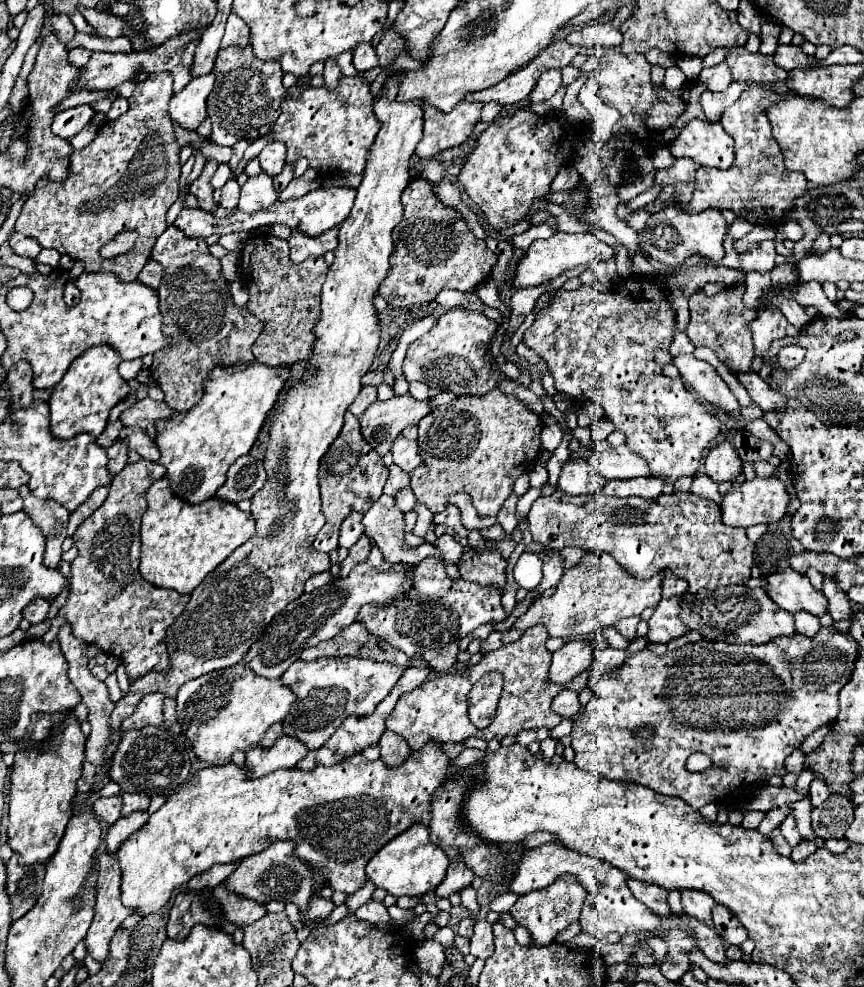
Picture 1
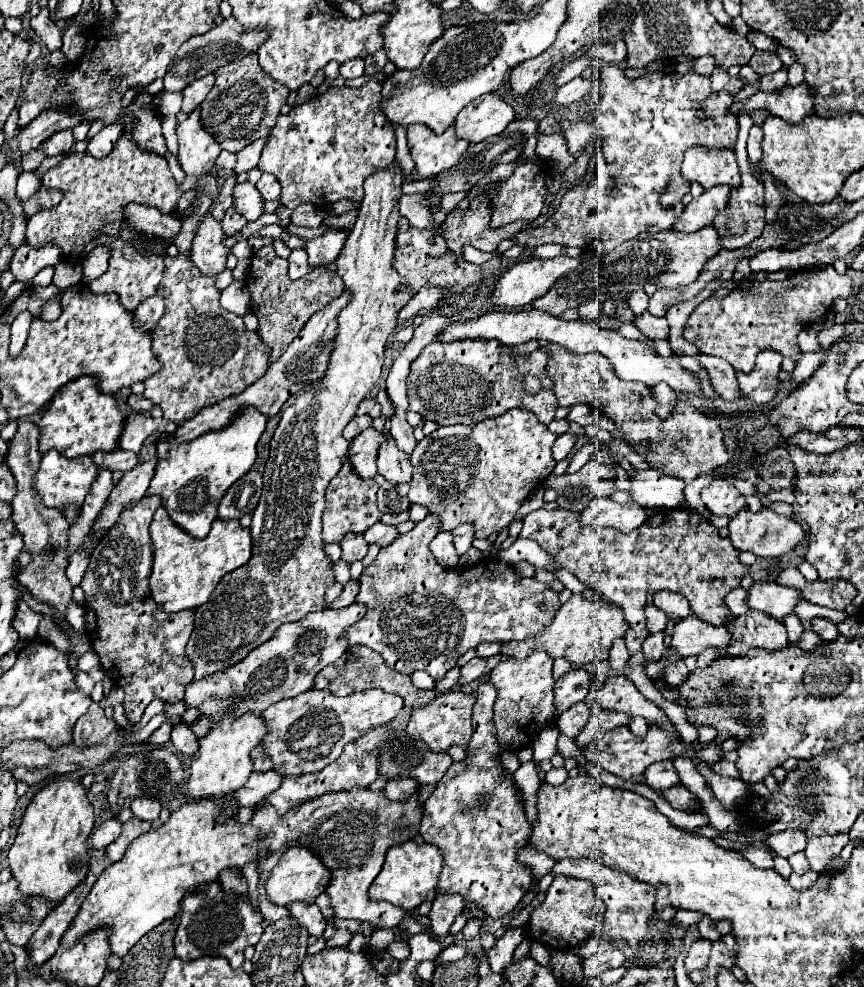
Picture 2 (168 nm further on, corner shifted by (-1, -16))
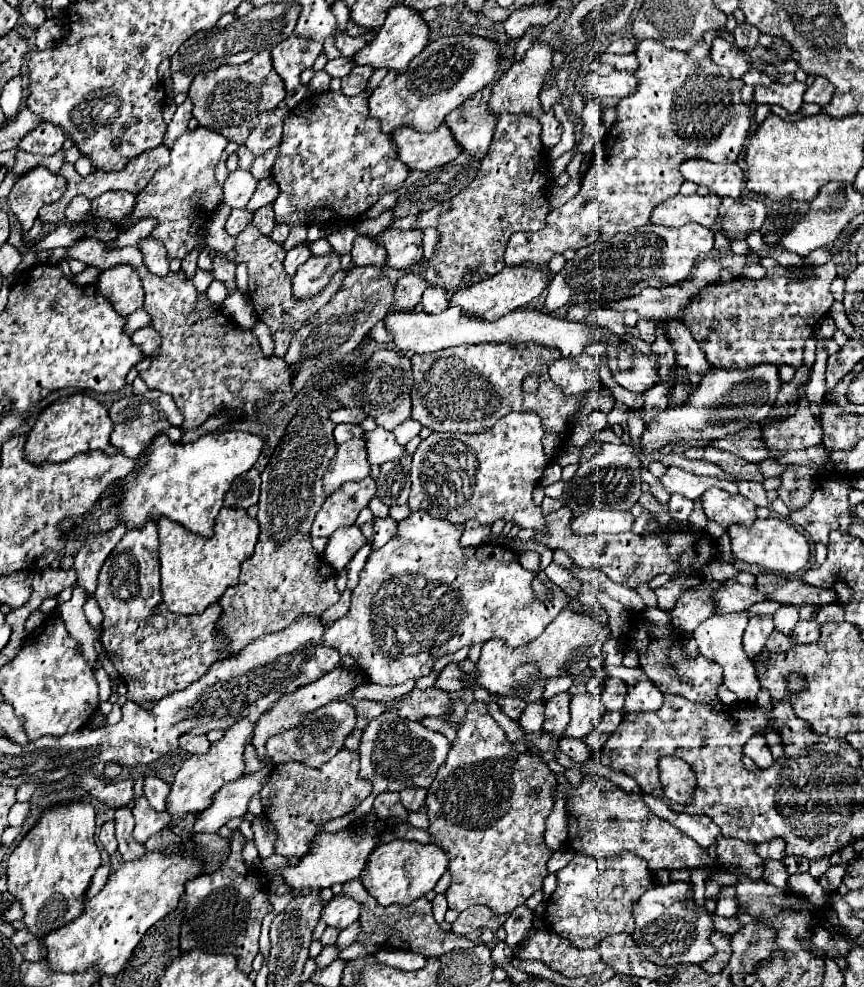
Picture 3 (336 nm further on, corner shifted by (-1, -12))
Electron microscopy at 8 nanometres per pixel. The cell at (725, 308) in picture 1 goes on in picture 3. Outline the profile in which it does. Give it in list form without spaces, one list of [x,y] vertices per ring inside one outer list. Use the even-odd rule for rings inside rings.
[[[833,262],[817,268],[769,268],[769,274],[761,280],[741,278],[707,288],[699,300],[691,302],[683,322],[713,368],[743,370],[759,364],[789,364],[797,368],[803,364],[805,340],[813,334],[817,322],[833,304],[829,286],[835,278],[837,266]]]

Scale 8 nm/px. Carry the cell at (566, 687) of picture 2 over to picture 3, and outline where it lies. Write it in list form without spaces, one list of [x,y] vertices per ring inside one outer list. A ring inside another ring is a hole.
[[[561,692],[555,698],[545,702],[545,722],[543,722],[543,732],[553,734],[553,736],[563,736],[565,728],[569,724],[569,702],[571,694]]]

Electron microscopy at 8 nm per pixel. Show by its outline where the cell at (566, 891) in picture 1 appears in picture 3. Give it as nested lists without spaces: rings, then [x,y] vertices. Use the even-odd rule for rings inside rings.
[[[619,852],[611,858],[575,854],[575,858],[557,872],[557,888],[547,902],[543,918],[547,918],[551,930],[567,936],[575,946],[597,948],[611,934],[635,930],[633,904],[653,884],[647,862],[633,852]]]

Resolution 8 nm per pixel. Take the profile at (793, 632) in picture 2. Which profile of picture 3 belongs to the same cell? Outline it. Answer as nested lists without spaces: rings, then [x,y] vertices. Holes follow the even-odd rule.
[[[781,606],[773,614],[773,620],[775,620],[775,630],[779,630],[783,634],[791,634],[795,624],[799,622],[799,610],[791,608],[791,606]]]

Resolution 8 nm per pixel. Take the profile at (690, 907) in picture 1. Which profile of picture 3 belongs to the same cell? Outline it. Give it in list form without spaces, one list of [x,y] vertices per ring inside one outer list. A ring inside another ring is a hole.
[[[713,916],[713,920],[715,920],[715,928],[723,934],[737,934],[743,928],[743,924],[737,920],[737,916],[731,916],[731,918]]]

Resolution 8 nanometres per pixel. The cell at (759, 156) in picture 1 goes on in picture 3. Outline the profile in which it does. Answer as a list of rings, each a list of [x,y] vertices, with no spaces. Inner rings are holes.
[[[673,196],[665,200],[651,212],[651,222],[657,226],[673,226],[681,228],[689,222],[697,222],[705,228],[711,228],[719,216],[719,196]]]

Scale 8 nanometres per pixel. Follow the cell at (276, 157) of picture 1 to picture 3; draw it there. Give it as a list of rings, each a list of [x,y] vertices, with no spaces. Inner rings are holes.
[[[263,178],[263,180],[257,182],[257,190],[255,190],[255,194],[251,196],[247,208],[249,208],[251,212],[255,212],[255,210],[259,210],[261,206],[271,204],[277,196],[279,196],[279,188],[277,188],[275,180],[273,180],[273,178]]]

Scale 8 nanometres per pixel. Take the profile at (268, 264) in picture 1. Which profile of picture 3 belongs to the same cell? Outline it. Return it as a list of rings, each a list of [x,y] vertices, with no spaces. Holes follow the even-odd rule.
[[[249,224],[245,228],[245,232],[241,232],[237,236],[237,242],[235,242],[235,264],[245,262],[247,268],[249,268],[249,290],[251,290],[249,298],[253,302],[253,308],[255,308],[259,320],[263,324],[267,324],[269,330],[271,330],[277,356],[285,356],[285,352],[289,348],[289,342],[295,336],[295,332],[307,322],[307,318],[311,314],[315,314],[321,306],[325,306],[331,300],[331,296],[341,288],[341,282],[343,282],[343,276],[345,276],[345,272],[339,270],[331,278],[331,284],[319,296],[313,296],[311,300],[297,302],[291,296],[291,276],[283,270],[283,258],[285,258],[283,246],[275,244],[269,236],[263,236],[253,224]]]

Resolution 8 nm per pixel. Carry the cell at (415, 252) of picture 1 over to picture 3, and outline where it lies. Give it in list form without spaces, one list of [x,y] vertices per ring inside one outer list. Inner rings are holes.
[[[383,230],[377,236],[377,244],[381,244],[387,252],[387,264],[391,268],[407,270],[411,264],[417,264],[423,258],[423,248],[421,248],[423,232],[421,230]]]

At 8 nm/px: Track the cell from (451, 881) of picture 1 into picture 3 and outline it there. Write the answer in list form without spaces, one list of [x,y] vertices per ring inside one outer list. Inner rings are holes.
[[[437,894],[437,898],[433,900],[433,916],[435,916],[435,920],[437,920],[439,924],[445,920],[445,912],[447,912],[445,894]]]

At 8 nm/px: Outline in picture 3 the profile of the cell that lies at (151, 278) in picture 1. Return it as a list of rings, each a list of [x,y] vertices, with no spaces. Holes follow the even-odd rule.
[[[153,326],[149,328],[141,328],[139,332],[133,334],[133,344],[141,348],[141,352],[147,356],[147,358],[153,358],[159,354],[159,348],[161,348],[161,336],[153,330]]]

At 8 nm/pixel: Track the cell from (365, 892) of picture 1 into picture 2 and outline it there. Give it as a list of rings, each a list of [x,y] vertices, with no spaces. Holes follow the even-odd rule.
[[[339,928],[339,930],[335,932],[335,936],[327,940],[327,948],[335,948],[335,946],[347,946],[351,938],[353,938],[353,934],[351,934],[349,930],[343,930],[343,928]]]

